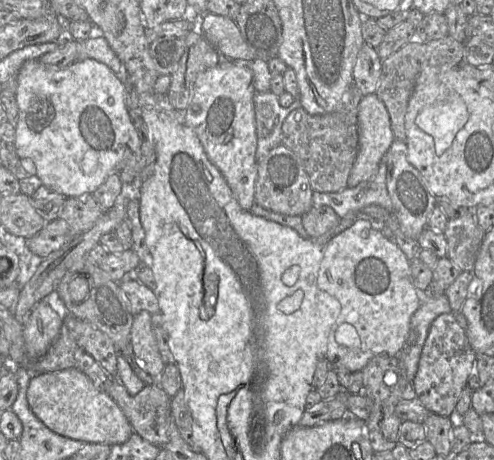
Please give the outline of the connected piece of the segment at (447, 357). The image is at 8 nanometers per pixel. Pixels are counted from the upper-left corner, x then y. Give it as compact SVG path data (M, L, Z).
M455 313L441 314L435 318L423 345L418 370L412 382L421 403L431 413L450 417L467 386L477 358L478 355L470 345Z

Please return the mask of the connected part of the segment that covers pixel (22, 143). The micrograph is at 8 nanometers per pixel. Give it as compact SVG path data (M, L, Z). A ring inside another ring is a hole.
M88 58L60 69L28 60L17 72L15 98L18 114L13 145L17 155L41 184L67 198L93 194L109 175L123 170L129 159L139 162L142 157L141 138L127 108L125 85L102 62Z

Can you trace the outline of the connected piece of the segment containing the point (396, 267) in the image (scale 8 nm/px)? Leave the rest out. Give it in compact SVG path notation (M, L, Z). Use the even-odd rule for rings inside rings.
M367 219L356 220L352 226L332 237L326 244L317 286L334 296L341 306L337 322L333 325L328 338L326 358L332 368L344 368L351 373L362 371L373 357L380 354L399 355L410 343L411 318L425 299L425 292L417 289L411 281L410 263L399 246ZM343 323L355 327L361 341L359 348L345 347L337 343L336 331Z

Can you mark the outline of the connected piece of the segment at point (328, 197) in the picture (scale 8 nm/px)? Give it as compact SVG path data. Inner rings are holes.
M383 158L376 175L354 188L346 187L334 193L314 191L312 195L313 206L330 206L340 218L344 218L348 214L355 214L370 205L380 205L389 213L393 213L386 176L387 165Z

